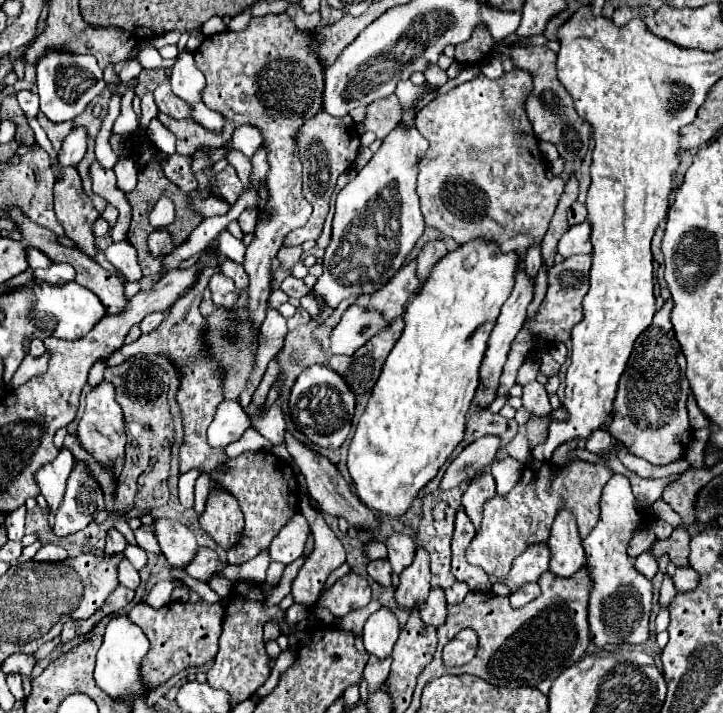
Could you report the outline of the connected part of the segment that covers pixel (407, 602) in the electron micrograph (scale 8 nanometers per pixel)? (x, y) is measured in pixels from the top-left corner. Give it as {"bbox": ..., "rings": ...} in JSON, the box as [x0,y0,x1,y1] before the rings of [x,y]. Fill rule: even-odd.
{"bbox":[395,545,431,609],"rings":[[[417,545],[415,559],[413,559],[411,567],[403,569],[401,583],[395,591],[395,599],[397,599],[399,605],[415,609],[427,599],[429,589],[431,589],[431,585],[429,585],[429,579],[431,579],[429,565],[431,565],[431,561],[429,561],[427,549],[423,549],[423,545]]]}

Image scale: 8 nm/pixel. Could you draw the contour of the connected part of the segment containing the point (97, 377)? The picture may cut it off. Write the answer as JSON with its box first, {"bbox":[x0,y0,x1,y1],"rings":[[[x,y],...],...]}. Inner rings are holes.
{"bbox":[87,359,107,387],"rings":[[[99,359],[99,361],[91,367],[91,371],[89,371],[89,381],[87,381],[87,383],[89,383],[91,387],[95,387],[97,383],[101,383],[105,369],[107,369],[107,359]]]}

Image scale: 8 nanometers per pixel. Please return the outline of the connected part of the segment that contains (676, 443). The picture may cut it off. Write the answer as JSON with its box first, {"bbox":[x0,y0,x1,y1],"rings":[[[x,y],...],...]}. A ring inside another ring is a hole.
{"bbox":[609,299,691,465],"rings":[[[667,299],[665,305],[655,313],[651,325],[639,335],[635,341],[633,353],[629,357],[629,363],[623,371],[623,377],[619,379],[619,389],[615,397],[615,413],[613,413],[613,425],[609,431],[637,457],[643,457],[655,465],[667,465],[677,459],[681,459],[687,451],[689,439],[691,439],[691,425],[687,415],[687,395],[689,395],[689,383],[685,377],[685,357],[679,349],[679,341],[675,337],[675,331],[671,329],[671,305],[673,301]]]}

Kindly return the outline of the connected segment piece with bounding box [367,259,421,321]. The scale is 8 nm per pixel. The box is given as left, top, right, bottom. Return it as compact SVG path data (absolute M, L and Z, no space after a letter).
M409 261L405 267L399 269L399 273L383 287L379 289L379 293L371 295L369 301L369 309L377 309L385 315L387 321L397 319L399 315L403 315L405 303L413 297L413 293L419 289L421 281L417 279L417 261Z

